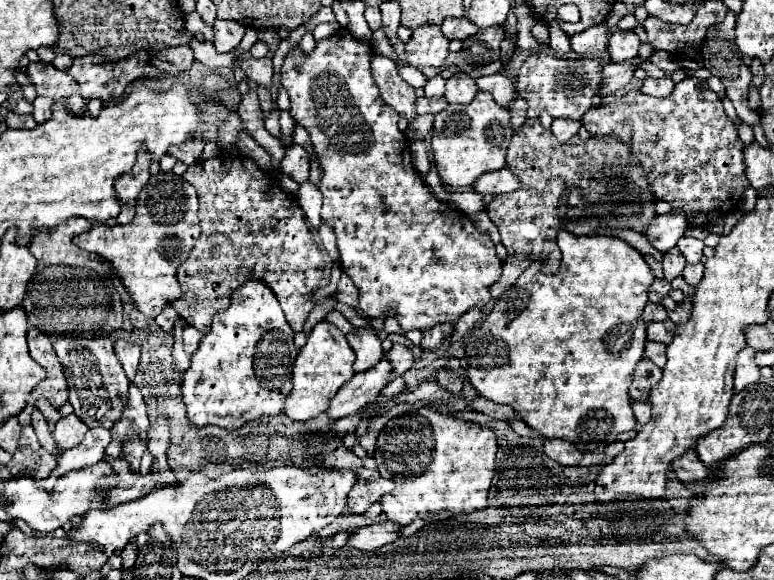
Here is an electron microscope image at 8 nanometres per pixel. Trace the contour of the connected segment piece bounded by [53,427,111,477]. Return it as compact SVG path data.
M103 427L89 429L77 447L67 449L63 453L63 457L59 457L59 465L53 471L53 475L59 477L59 475L65 475L67 471L95 465L97 461L101 461L105 457L105 449L109 443L111 443L111 431L109 429L103 429Z

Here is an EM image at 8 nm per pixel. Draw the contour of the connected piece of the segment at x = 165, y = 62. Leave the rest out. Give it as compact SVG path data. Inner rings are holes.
M180 45L163 49L163 51L155 51L155 53L151 53L151 61L149 61L159 71L167 71L167 73L173 73L173 75L191 69L193 62L193 51L189 45Z

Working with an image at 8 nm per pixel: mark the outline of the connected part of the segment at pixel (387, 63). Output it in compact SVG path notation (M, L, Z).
M371 57L371 71L373 71L373 79L381 91L381 97L387 105L391 105L397 113L405 115L407 119L413 119L415 113L415 89L411 85L407 85L395 67L395 61L391 61L389 57Z

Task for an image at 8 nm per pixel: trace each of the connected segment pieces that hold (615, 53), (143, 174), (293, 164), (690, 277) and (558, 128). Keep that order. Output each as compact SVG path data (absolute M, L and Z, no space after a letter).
M615 29L611 33L611 39L609 39L609 55L613 57L615 63L621 63L625 59L637 57L639 45L641 45L641 41L639 41L639 37L637 37L635 31Z
M139 150L135 167L131 169L131 173L125 173L115 181L115 191L117 191L119 199L123 199L123 211L117 217L117 223L121 223L121 225L129 223L135 217L137 197L149 181L149 163L151 163L149 154Z
M291 145L285 151L285 157L281 161L281 171L289 175L295 183L303 183L309 177L309 157L303 147Z
M693 263L693 265L687 265L685 271L683 271L683 279L689 283L689 285L699 285L701 279L703 279L703 273L705 273L705 265L703 263Z
M555 119L555 121L553 121L553 125L551 125L551 131L553 131L553 135L559 139L559 143L563 143L563 141L567 141L567 139L575 137L575 135L577 135L577 131L579 131L579 127L581 127L581 121Z

